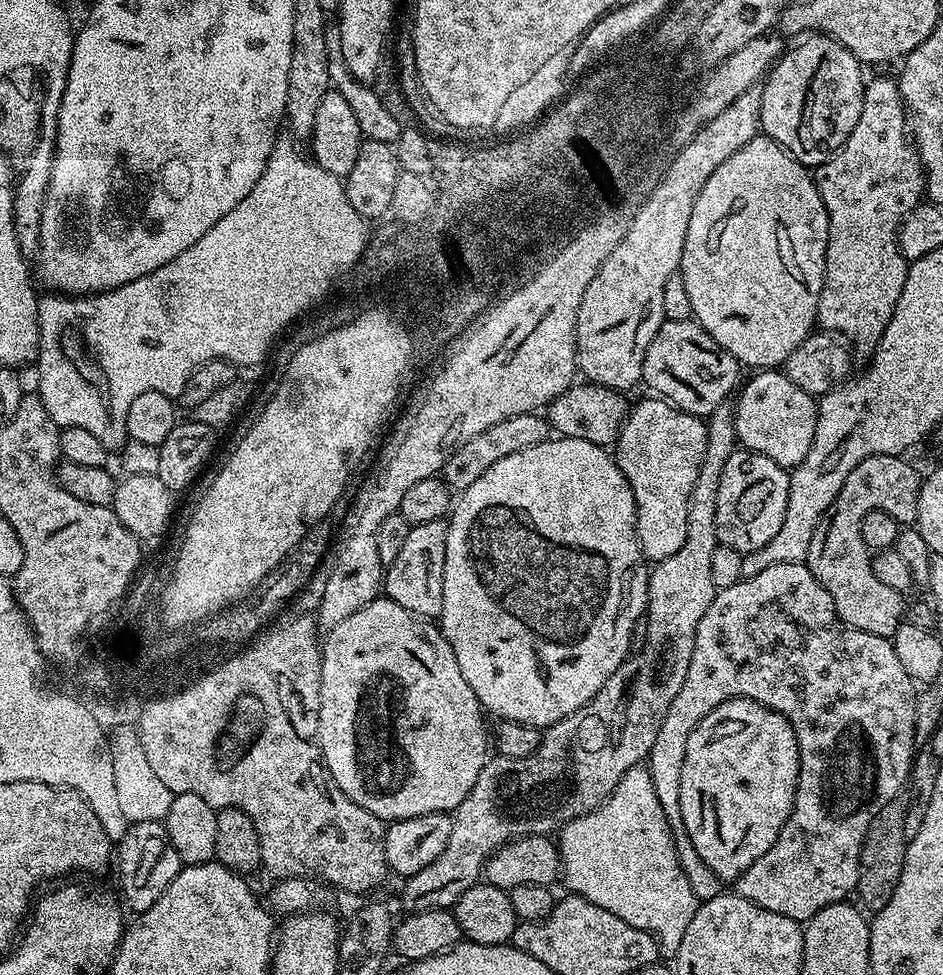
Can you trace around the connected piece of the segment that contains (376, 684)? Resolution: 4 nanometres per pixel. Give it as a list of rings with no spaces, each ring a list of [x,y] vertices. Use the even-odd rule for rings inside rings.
[[[377,598],[366,602],[362,610],[354,610],[350,618],[338,622],[338,626],[327,629],[322,640],[320,654],[320,709],[318,710],[318,738],[320,749],[324,755],[324,765],[334,778],[334,782],[358,806],[370,810],[379,820],[391,822],[418,818],[422,814],[435,812],[451,813],[470,794],[470,786],[478,782],[478,774],[482,774],[485,764],[490,759],[490,732],[484,729],[485,713],[480,707],[474,690],[470,690],[470,682],[462,678],[462,670],[458,670],[458,658],[454,658],[454,650],[450,650],[450,642],[446,642],[443,632],[435,623],[414,616],[406,611],[398,602],[387,598]]]

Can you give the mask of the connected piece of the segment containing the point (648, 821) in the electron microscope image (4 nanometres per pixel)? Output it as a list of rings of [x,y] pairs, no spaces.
[[[637,766],[626,770],[626,774],[622,774],[618,786],[614,786],[614,790],[605,798],[604,803],[599,804],[590,814],[574,818],[569,824],[565,824],[563,828],[559,829],[558,847],[562,865],[562,884],[564,880],[565,886],[568,887],[565,889],[571,895],[586,898],[586,902],[594,902],[594,906],[602,906],[602,910],[610,910],[610,914],[618,914],[618,918],[622,918],[622,922],[630,922],[630,926],[652,935],[657,944],[660,945],[661,953],[675,954],[682,942],[682,934],[686,934],[686,926],[690,926],[690,918],[694,918],[696,913],[698,894],[693,890],[692,883],[688,880],[688,875],[685,874],[683,866],[680,865],[680,859],[674,846],[674,838],[670,834],[668,819],[666,814],[662,814],[662,806],[658,806],[658,794],[654,794],[654,782],[650,782],[647,767]]]

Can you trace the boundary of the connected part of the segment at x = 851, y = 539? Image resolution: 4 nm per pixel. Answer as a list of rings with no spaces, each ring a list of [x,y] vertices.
[[[878,454],[858,462],[858,466],[846,474],[846,482],[842,482],[838,498],[834,498],[832,505],[821,516],[814,538],[810,538],[810,550],[806,557],[809,570],[814,578],[818,578],[826,594],[830,594],[836,616],[842,622],[858,630],[866,630],[866,634],[889,638],[895,636],[904,619],[905,597],[874,578],[856,580],[856,552],[865,551],[860,523],[868,512],[883,508],[886,512],[895,513],[896,507],[904,504],[903,519],[915,521],[922,476],[916,473],[914,465],[907,464],[904,459],[903,455]]]

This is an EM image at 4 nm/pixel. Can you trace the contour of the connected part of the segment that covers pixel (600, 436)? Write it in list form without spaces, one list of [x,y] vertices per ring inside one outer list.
[[[587,382],[573,383],[561,394],[555,396],[546,409],[549,429],[560,438],[578,438],[601,446],[615,445],[630,413],[630,400],[623,392],[615,392],[601,384]]]

